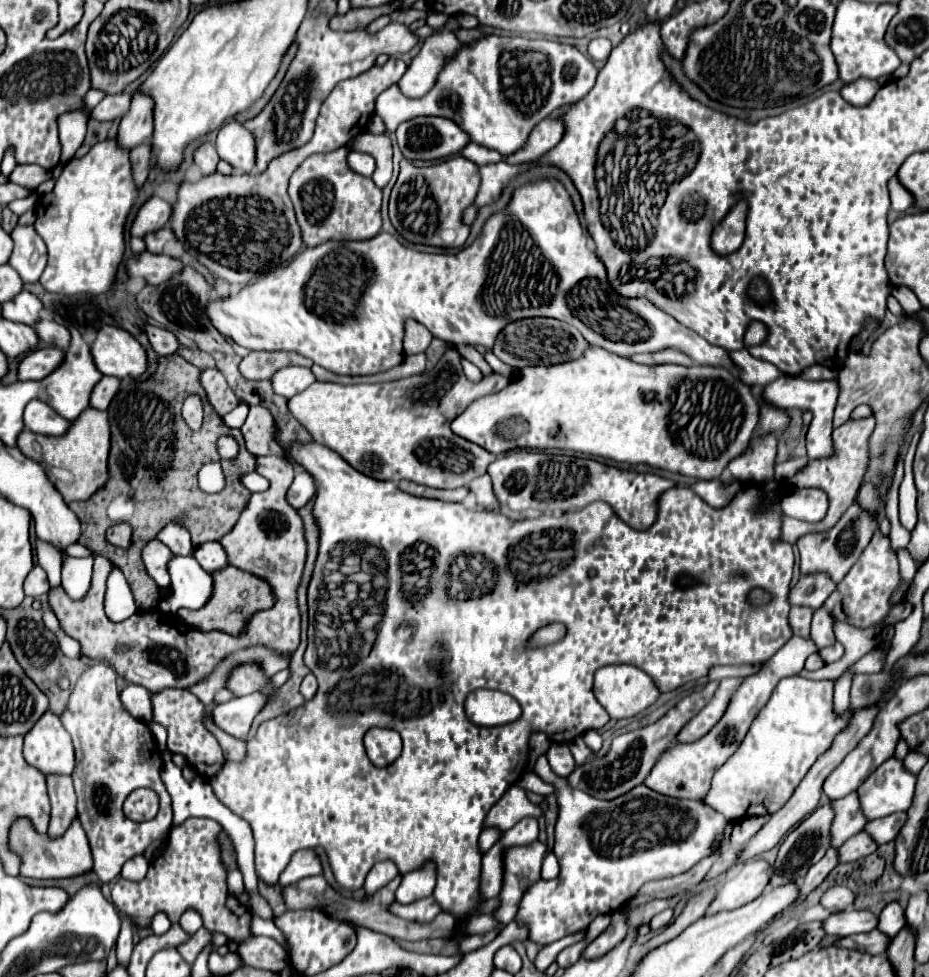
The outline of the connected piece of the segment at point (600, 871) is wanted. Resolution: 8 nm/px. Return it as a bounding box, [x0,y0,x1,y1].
[515,756,727,946]

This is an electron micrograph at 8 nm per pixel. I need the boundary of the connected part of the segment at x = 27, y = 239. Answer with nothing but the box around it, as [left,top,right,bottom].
[9,226,47,284]

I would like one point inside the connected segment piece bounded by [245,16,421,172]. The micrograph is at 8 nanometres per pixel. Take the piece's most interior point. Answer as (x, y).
(324, 58)

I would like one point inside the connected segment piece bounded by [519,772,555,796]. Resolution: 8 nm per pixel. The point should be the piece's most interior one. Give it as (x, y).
(532, 782)

